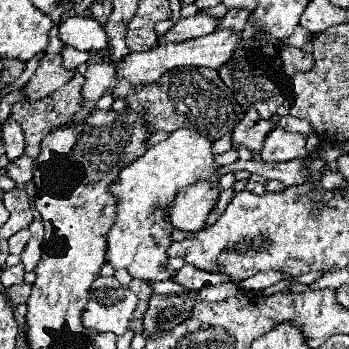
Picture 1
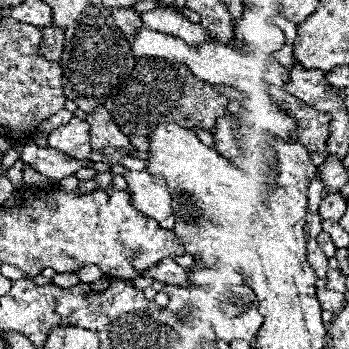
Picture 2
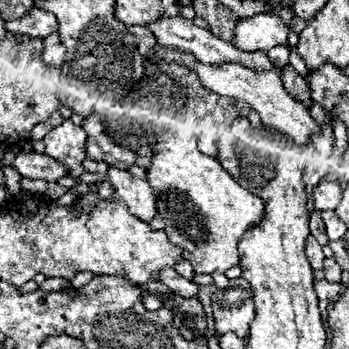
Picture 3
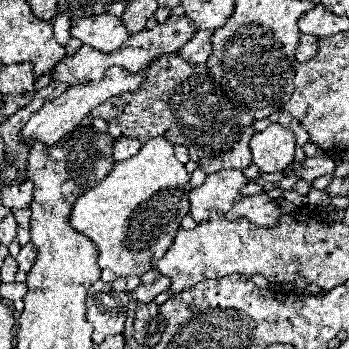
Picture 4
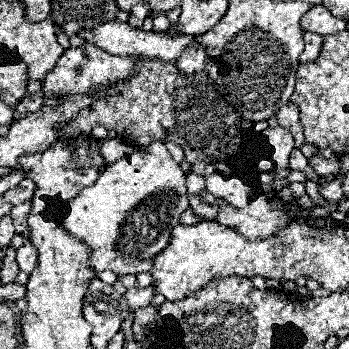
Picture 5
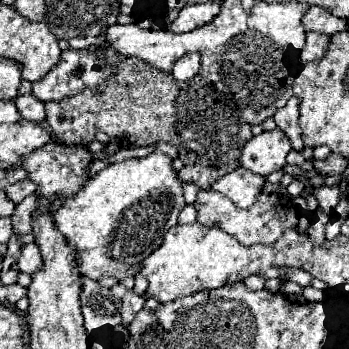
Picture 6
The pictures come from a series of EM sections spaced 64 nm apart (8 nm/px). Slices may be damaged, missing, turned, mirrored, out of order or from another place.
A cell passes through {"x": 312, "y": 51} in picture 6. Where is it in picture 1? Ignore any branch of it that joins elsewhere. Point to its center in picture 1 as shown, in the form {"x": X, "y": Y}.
{"x": 295, "y": 59}

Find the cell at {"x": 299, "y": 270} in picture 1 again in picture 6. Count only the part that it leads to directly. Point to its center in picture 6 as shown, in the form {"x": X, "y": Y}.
{"x": 192, "y": 259}

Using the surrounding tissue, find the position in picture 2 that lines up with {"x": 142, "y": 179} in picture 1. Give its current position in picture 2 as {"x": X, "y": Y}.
{"x": 208, "y": 172}

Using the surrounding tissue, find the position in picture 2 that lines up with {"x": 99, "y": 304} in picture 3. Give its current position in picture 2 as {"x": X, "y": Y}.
{"x": 108, "y": 299}

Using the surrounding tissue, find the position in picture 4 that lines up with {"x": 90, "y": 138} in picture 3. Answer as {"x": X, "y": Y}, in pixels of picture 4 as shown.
{"x": 251, "y": 140}

